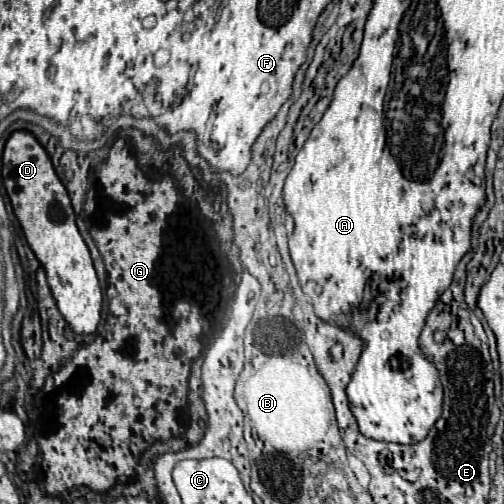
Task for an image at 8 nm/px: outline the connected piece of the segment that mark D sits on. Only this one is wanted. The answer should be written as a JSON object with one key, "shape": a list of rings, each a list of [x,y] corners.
{"shape":[[[14,131],[6,141],[2,155],[4,189],[10,197],[12,209],[24,229],[26,241],[38,261],[42,263],[48,287],[64,319],[76,333],[94,333],[100,321],[102,291],[88,253],[88,247],[78,233],[74,211],[66,187],[58,179],[46,149],[30,131]]]}

